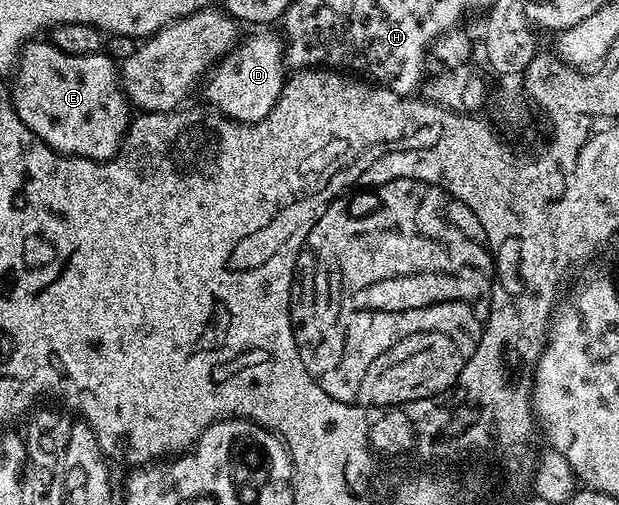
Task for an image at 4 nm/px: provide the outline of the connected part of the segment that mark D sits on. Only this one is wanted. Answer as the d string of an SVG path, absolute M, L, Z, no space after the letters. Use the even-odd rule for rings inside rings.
M255 31L247 42L231 50L210 70L207 81L206 104L233 121L260 121L273 111L277 99L283 94L285 80L285 45L271 31Z

